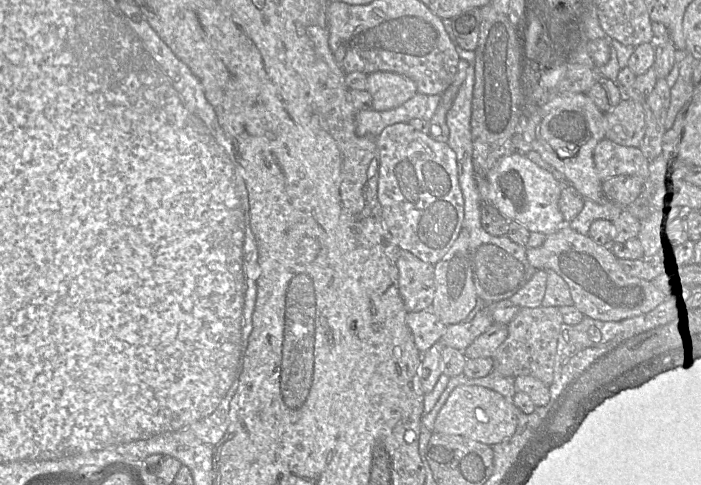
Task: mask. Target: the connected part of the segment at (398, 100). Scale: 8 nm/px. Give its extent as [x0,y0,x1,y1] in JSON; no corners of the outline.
[366,72,418,111]

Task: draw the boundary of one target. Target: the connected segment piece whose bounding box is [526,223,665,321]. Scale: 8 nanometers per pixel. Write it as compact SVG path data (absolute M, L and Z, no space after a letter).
M565 223L556 232L547 235L544 243L537 248L527 248L526 257L536 269L553 270L560 275L567 285L574 306L584 315L601 321L618 321L637 316L653 310L665 299L665 293L660 291L652 281L627 275L617 257L606 246L599 245L589 235L583 235L573 230Z

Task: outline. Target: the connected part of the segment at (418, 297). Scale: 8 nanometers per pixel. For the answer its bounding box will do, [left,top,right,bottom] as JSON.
[397,250,435,312]

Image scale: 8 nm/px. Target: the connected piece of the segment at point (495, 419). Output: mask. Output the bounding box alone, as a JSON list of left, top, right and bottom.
[434,385,517,446]

